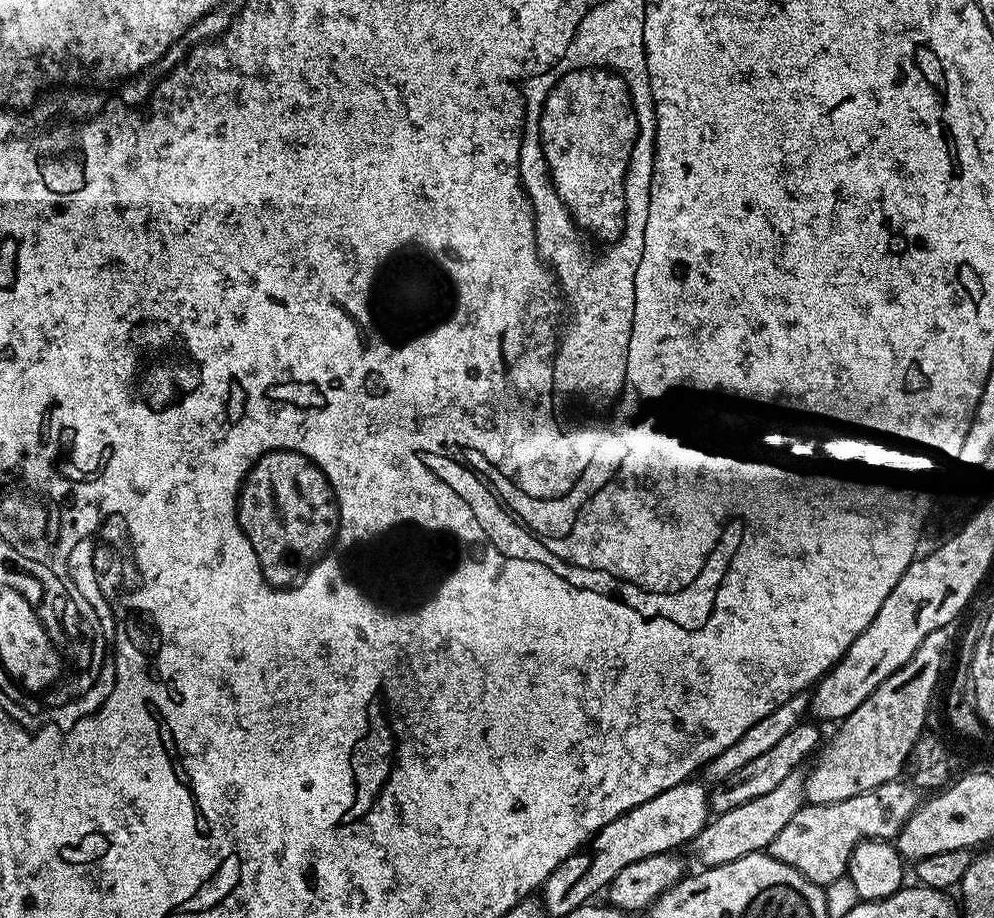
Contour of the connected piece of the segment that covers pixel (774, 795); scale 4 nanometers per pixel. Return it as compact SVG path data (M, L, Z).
M803 771L792 772L775 790L762 794L762 798L750 798L750 802L742 802L742 806L734 806L734 810L713 815L708 825L690 843L691 850L700 855L701 865L713 868L734 862L746 854L768 849L774 837L786 827L786 822L790 822L790 818L794 818L794 814L798 814L798 810L804 807L804 778Z

